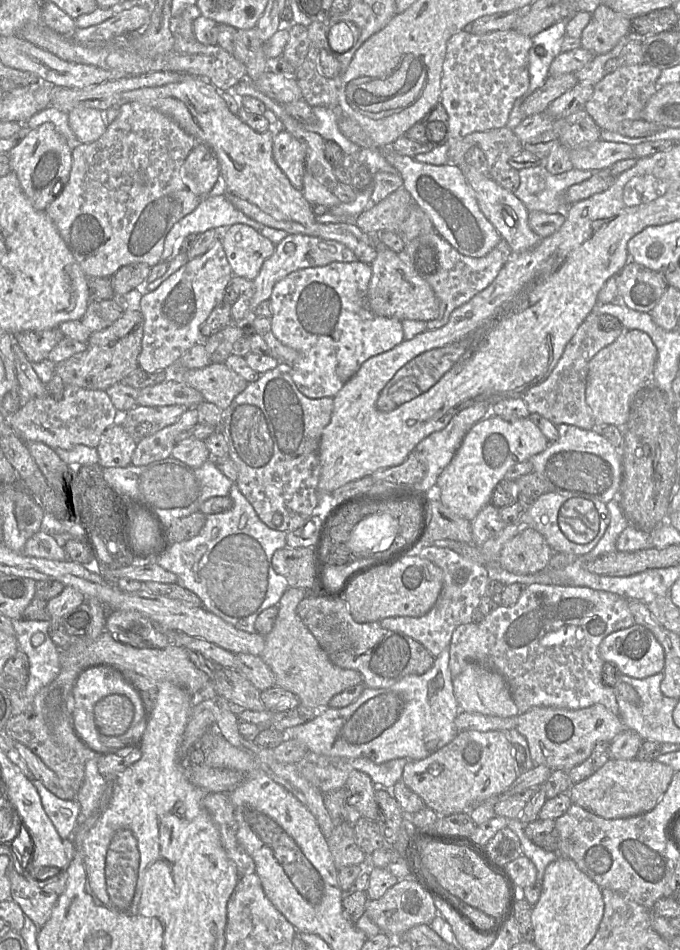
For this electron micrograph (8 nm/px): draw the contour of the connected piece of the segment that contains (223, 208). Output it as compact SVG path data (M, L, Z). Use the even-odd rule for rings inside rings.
M226 194L201 198L195 210L176 222L167 233L158 263L165 262L170 256L176 255L181 243L188 235L199 235L210 229L224 231L234 224L250 226L258 233L264 227L236 209Z

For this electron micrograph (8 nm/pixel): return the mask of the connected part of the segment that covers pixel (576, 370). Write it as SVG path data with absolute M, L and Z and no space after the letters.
M591 312L567 343L562 357L550 376L530 388L523 396L529 412L539 414L556 426L568 424L583 430L594 430L595 420L586 402L588 368L591 359L603 348L612 344L625 329L606 331L601 328L599 315Z

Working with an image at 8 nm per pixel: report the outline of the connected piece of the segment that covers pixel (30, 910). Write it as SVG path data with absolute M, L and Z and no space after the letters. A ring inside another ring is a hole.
M13 860L7 867L10 879L11 899L15 901L37 926L41 928L50 918L59 896L64 892L67 872L63 870L56 881L37 881L35 884L27 880L14 869Z

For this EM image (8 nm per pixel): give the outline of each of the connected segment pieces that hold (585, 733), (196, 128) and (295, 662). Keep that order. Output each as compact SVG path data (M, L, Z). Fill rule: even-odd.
M596 704L577 710L556 707L531 708L517 716L516 729L526 738L535 765L544 765L552 771L569 771L584 762L598 743L610 743L626 727L619 715L602 704Z
M188 75L181 81L158 87L139 88L120 94L120 103L116 108L127 102L138 102L154 108L173 119L187 134L192 136L196 143L206 145L218 160L220 175L226 185L227 194L233 194L239 198L254 204L259 209L268 213L280 213L286 220L309 226L316 223L316 217L312 212L312 206L306 201L302 191L295 189L283 171L276 164L273 155L274 131L257 133L243 123L237 115L228 109L222 93L210 82Z
M288 587L278 604L278 615L273 629L265 637L261 655L275 677L275 684L294 693L303 706L317 711L328 707L330 699L349 687L363 683L363 676L353 669L334 665L319 642L309 631L297 613L299 603L305 598L306 590Z

